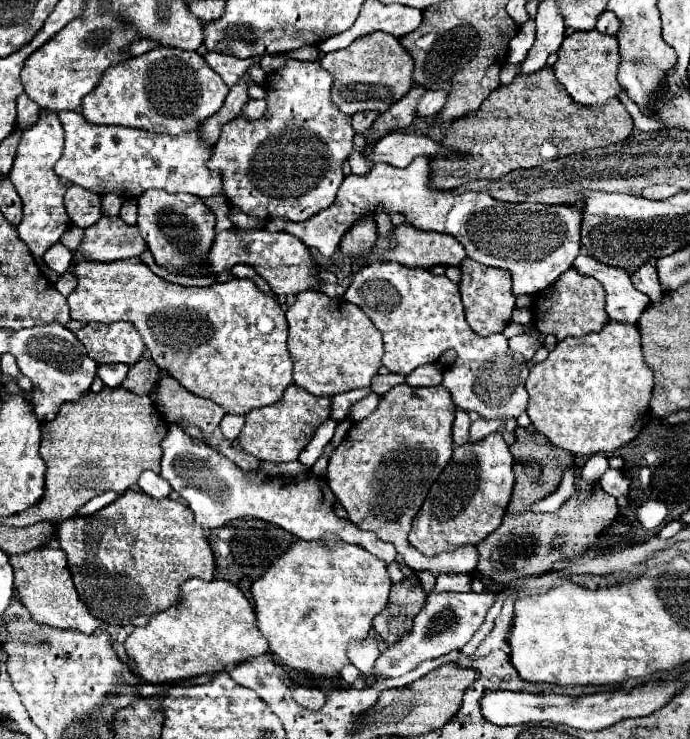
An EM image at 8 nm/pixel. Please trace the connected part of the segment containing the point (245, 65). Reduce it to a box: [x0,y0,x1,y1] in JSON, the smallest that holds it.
[205,53,259,87]

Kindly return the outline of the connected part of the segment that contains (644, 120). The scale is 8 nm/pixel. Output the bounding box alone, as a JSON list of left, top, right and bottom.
[617,91,672,132]

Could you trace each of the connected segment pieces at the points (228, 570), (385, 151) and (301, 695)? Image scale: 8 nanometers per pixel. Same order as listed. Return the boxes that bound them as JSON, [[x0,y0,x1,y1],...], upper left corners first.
[[209,519,297,583],[365,133,443,167],[293,685,325,711]]

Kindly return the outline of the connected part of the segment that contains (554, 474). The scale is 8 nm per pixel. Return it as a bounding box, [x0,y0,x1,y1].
[507,427,573,513]

